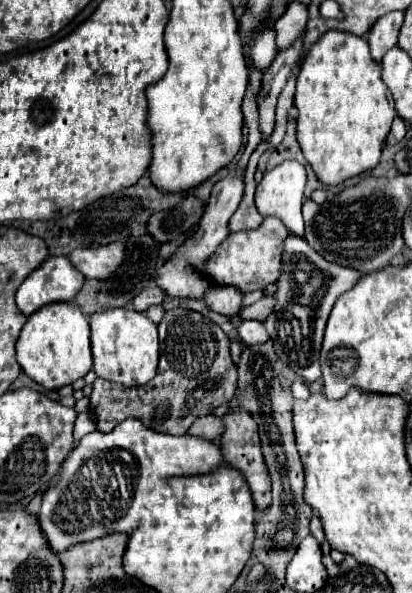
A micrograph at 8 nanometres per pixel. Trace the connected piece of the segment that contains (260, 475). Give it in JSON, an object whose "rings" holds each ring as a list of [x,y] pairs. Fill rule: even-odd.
{"rings":[[[231,409],[227,415],[223,415],[223,423],[225,423],[225,433],[221,437],[221,449],[225,455],[225,463],[237,471],[241,471],[241,475],[245,477],[253,501],[257,505],[259,511],[265,511],[271,505],[271,479],[269,479],[269,471],[261,453],[261,443],[259,443],[259,433],[257,433],[257,423],[255,419],[243,411],[243,409]]]}

